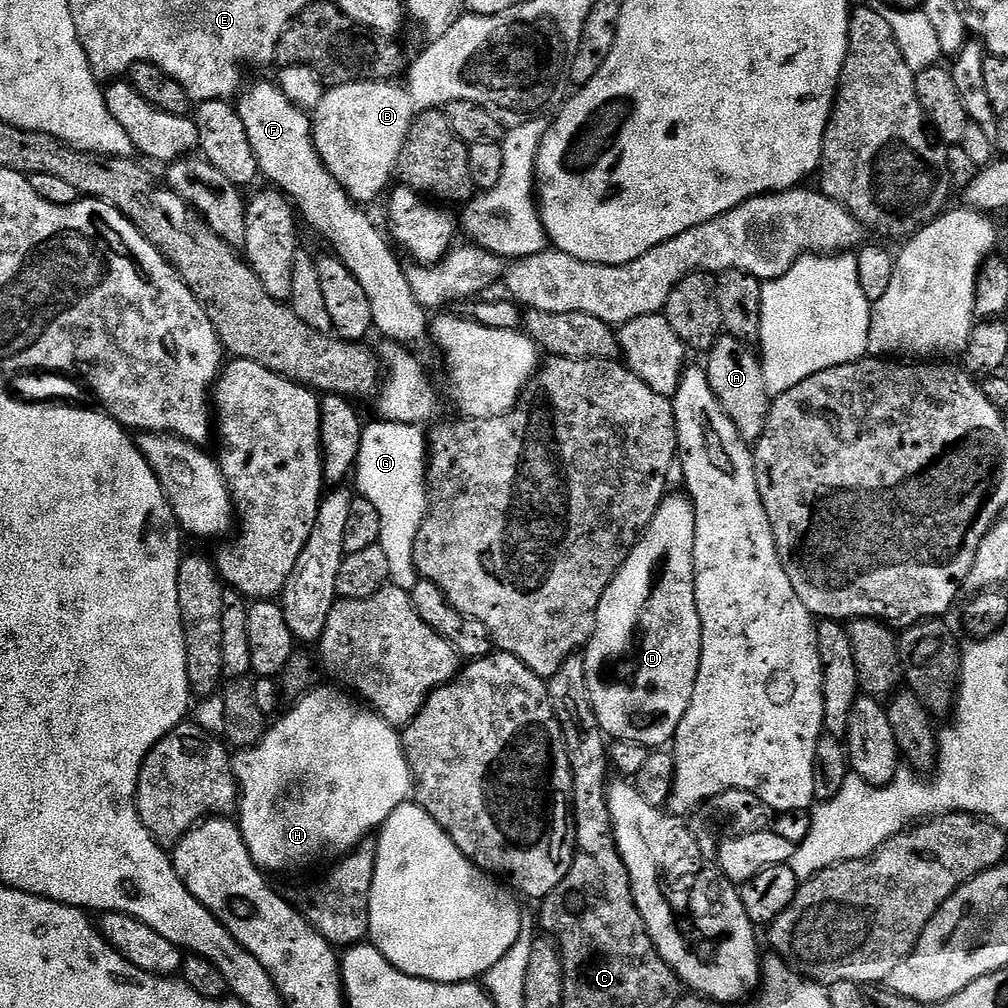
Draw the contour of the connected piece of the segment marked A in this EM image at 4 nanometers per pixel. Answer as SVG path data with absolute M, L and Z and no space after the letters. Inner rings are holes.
M731 334L721 335L716 345L707 353L706 371L722 411L734 422L745 441L755 442L760 439L768 424L770 393L764 381L764 365L755 351L747 348L745 341Z

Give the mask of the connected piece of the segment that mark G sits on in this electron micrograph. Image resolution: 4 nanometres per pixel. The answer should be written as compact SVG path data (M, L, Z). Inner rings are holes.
M369 423L362 434L354 481L360 487L359 495L369 500L380 515L382 530L379 546L390 562L391 583L411 593L418 579L414 566L414 542L428 514L429 505L426 432L423 427L414 424L375 423Z

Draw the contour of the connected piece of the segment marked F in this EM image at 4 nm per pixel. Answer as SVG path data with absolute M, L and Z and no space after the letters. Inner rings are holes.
M252 84L239 93L238 111L242 118L242 126L246 126L246 135L250 138L250 146L254 146L254 154L258 158L260 176L268 179L269 185L275 186L292 201L297 213L317 232L325 236L334 247L334 255L341 260L358 278L358 286L366 298L370 298L370 314L375 331L381 332L385 341L401 346L413 346L420 344L430 336L430 316L424 307L414 298L414 292L408 282L405 267L400 266L395 254L388 249L389 241L385 233L376 229L376 224L367 216L365 209L357 204L355 200L348 197L348 192L336 181L326 170L318 150L314 146L312 137L312 121L309 113L303 112L298 106L294 106L282 90L275 84Z

